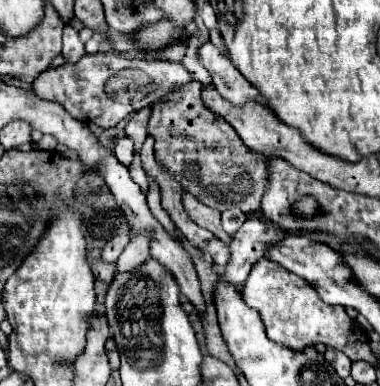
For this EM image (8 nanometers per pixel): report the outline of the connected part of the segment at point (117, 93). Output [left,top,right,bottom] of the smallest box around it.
[34,50,192,128]

